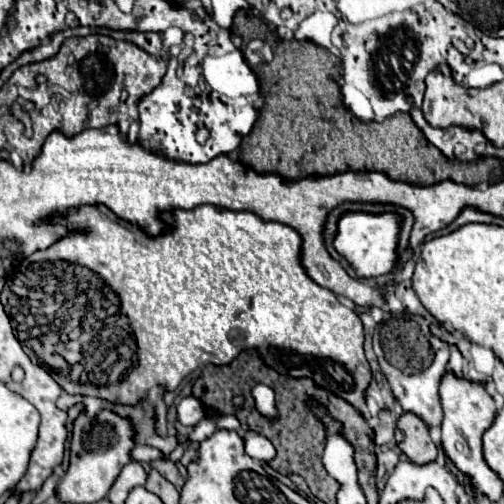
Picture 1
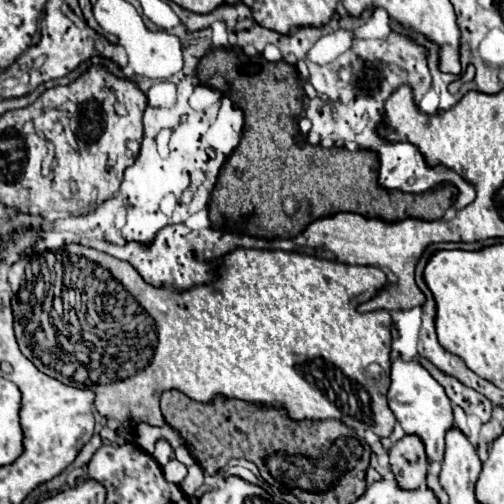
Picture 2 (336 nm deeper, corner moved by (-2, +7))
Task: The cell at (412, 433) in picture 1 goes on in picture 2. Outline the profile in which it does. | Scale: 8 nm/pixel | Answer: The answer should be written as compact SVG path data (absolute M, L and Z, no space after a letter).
M404 436L400 442L396 442L390 448L390 468L402 490L416 490L418 486L422 486L426 482L428 460L424 460L424 444L420 444L418 436Z

